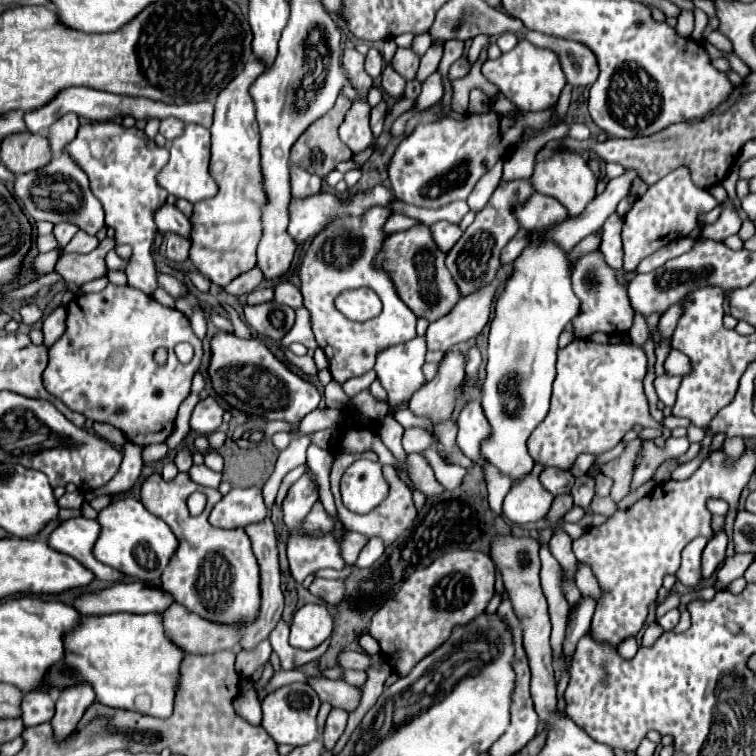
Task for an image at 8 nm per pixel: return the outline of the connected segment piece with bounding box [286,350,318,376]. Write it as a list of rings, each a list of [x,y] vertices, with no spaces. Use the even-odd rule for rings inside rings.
[[[286,350],[286,358],[288,358],[294,366],[298,366],[304,374],[308,374],[308,376],[316,376],[318,368],[316,368],[312,356],[308,356],[308,354],[306,354],[306,356],[296,356],[296,354],[292,354],[290,350]]]

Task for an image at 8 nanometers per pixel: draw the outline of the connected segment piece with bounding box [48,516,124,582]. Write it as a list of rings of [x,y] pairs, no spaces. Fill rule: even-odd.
[[[78,516],[62,522],[48,538],[48,544],[72,558],[76,558],[84,568],[88,568],[96,578],[106,582],[118,582],[124,576],[114,568],[98,562],[92,554],[92,548],[100,536],[100,524],[96,520]]]

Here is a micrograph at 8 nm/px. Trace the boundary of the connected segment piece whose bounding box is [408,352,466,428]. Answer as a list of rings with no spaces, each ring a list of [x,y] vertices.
[[[450,352],[440,362],[440,370],[434,380],[430,380],[424,388],[420,388],[410,404],[408,410],[414,416],[424,416],[432,422],[432,428],[450,418],[456,400],[456,388],[464,378],[466,356],[462,352]]]

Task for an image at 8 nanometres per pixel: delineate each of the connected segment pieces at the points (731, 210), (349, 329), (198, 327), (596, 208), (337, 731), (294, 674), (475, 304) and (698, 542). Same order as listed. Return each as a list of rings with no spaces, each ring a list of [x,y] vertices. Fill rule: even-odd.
[[[726,198],[722,202],[722,212],[720,212],[720,218],[714,222],[714,224],[708,224],[702,228],[702,236],[704,238],[712,238],[712,240],[718,240],[722,242],[724,238],[736,234],[740,230],[740,216],[736,212],[736,206],[732,204],[730,198]]]
[[[372,208],[364,212],[364,216],[344,216],[336,222],[332,220],[332,226],[324,228],[324,232],[320,232],[320,236],[316,236],[316,240],[310,242],[298,268],[300,290],[304,296],[304,306],[312,314],[312,328],[316,334],[316,342],[320,348],[324,348],[326,356],[330,358],[328,368],[338,384],[344,384],[346,380],[362,376],[368,370],[372,370],[376,354],[382,352],[384,348],[404,344],[416,338],[416,316],[400,300],[396,286],[392,284],[390,272],[374,264],[386,240],[386,232],[382,230],[386,220],[388,212],[384,212],[384,208]],[[360,286],[372,288],[384,304],[382,314],[368,322],[346,320],[334,308],[334,298],[342,290]]]
[[[194,308],[194,310],[192,310],[190,324],[192,324],[194,334],[196,334],[200,340],[204,340],[206,330],[208,330],[208,318],[206,318],[206,312],[204,312],[202,308]]]
[[[626,170],[622,176],[612,178],[606,190],[598,194],[580,216],[568,218],[560,226],[552,228],[552,240],[556,240],[556,244],[560,244],[564,252],[570,252],[582,238],[600,230],[604,220],[616,212],[616,204],[630,192],[630,182],[634,178],[636,172],[632,170]]]
[[[332,708],[332,712],[328,714],[326,726],[324,726],[324,748],[332,750],[334,744],[338,742],[338,738],[342,736],[344,728],[346,728],[346,718],[348,712],[340,710],[340,708]]]
[[[278,670],[278,672],[274,672],[274,676],[270,678],[270,682],[268,682],[264,688],[256,690],[256,696],[258,696],[258,700],[262,702],[264,696],[270,694],[270,692],[274,692],[276,688],[288,686],[288,684],[292,684],[292,682],[306,682],[308,678],[310,678],[310,676],[306,676],[306,674],[300,672],[300,670]]]
[[[502,264],[500,266],[500,272],[496,274],[496,280],[492,284],[486,284],[484,288],[480,288],[480,292],[472,292],[472,296],[464,296],[452,310],[450,314],[446,314],[444,318],[432,322],[428,326],[428,332],[426,332],[426,342],[428,342],[428,350],[440,350],[440,352],[448,352],[450,348],[454,348],[456,344],[462,344],[462,342],[468,342],[472,338],[476,338],[484,326],[488,324],[488,318],[490,318],[490,304],[494,302],[498,290],[506,284],[508,276],[512,276],[512,264]]]
[[[694,538],[682,552],[682,564],[676,572],[676,578],[684,584],[684,586],[696,586],[698,582],[702,582],[702,574],[700,574],[700,556],[702,550],[706,546],[706,538]]]

